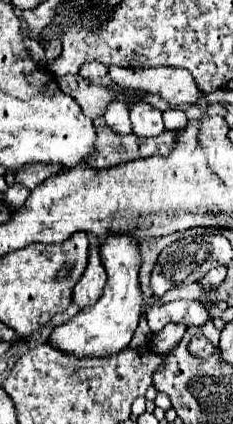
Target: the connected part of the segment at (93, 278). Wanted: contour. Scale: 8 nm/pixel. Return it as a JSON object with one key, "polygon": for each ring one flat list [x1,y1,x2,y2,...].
{"polygon":[[94,238,92,240,92,250,90,250,90,258,88,258,88,266,86,266,86,272,82,274,82,278,78,280,78,284,74,286,74,304,78,304,80,308,88,308,88,306,94,306,94,302,100,300,102,296,102,288,106,284,106,270,100,262,100,256,98,256,98,246,100,246,100,240]]}

